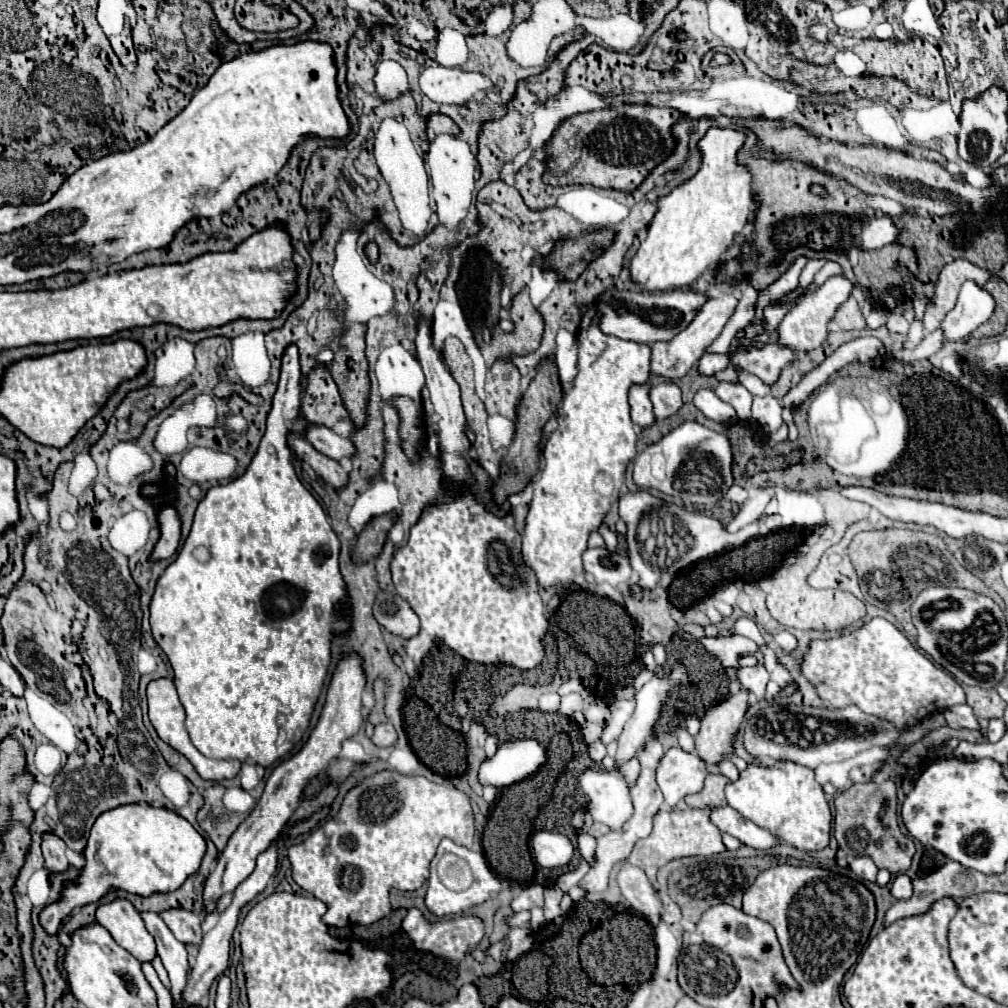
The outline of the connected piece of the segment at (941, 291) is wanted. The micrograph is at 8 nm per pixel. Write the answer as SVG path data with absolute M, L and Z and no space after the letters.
M954 259L952 263L944 265L934 287L934 297L928 301L928 309L932 309L928 311L928 331L934 331L954 307L958 287L964 283L964 279L974 279L976 283L984 285L990 279L990 271L974 267L966 259Z

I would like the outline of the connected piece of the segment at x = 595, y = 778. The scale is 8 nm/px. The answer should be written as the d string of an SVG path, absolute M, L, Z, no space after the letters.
M586 769L580 775L580 787L590 799L588 811L594 821L606 823L610 829L620 829L632 815L630 791L618 773L610 771L610 775L596 775L596 771Z

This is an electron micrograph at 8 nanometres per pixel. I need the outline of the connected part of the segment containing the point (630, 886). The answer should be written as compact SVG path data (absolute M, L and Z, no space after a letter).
M624 863L618 871L618 883L624 881L624 887L620 887L626 903L630 909L642 917L646 917L652 925L656 925L658 915L662 913L662 903L654 895L654 887L648 881L646 873L630 863Z

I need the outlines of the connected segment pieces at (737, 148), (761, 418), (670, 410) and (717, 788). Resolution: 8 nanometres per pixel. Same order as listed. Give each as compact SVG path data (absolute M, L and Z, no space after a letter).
M710 127L698 141L698 151L702 155L700 169L694 177L674 187L668 195L658 197L658 211L650 223L646 239L640 243L636 257L632 259L632 279L644 287L644 293L660 293L666 289L682 287L696 281L706 269L716 265L720 255L732 245L736 233L750 233L754 225L754 215L758 211L752 193L752 173L748 165L738 163L738 153L742 151L746 133L740 129Z
M772 395L754 397L752 419L756 419L766 433L776 431L784 423L782 421L782 403Z
M662 381L652 387L652 405L656 419L666 419L682 407L682 391L676 381Z
M710 773L706 775L706 783L704 789L700 793L694 795L686 795L686 805L694 807L694 809L704 809L704 807L722 807L726 805L726 797L724 797L724 787L730 779L720 775L720 773Z

